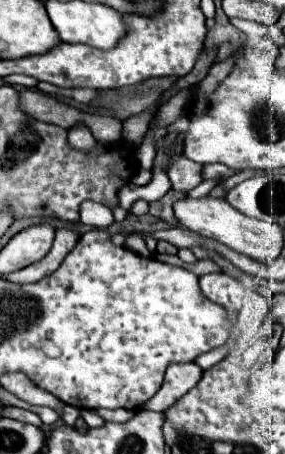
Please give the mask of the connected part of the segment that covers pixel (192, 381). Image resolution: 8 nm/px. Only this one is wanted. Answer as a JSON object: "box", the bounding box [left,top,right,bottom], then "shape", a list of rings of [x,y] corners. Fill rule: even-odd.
{"box":[143,362,203,412],"shape":[[[195,362],[171,364],[167,368],[161,390],[147,404],[143,404],[143,410],[165,412],[171,404],[175,404],[181,396],[185,396],[201,380],[201,374],[203,370]]]}

